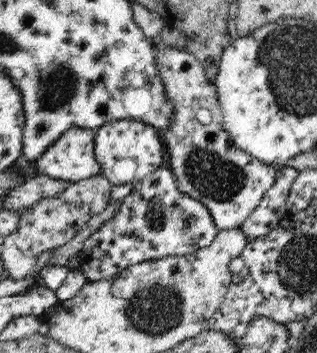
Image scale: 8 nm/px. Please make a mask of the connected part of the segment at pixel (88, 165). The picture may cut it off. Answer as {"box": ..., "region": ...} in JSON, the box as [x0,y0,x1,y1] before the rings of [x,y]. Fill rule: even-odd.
{"box":[34,127,101,183],"region":[[[73,127],[66,130],[39,161],[34,162],[40,175],[69,183],[101,176],[95,157],[95,130]]]}

